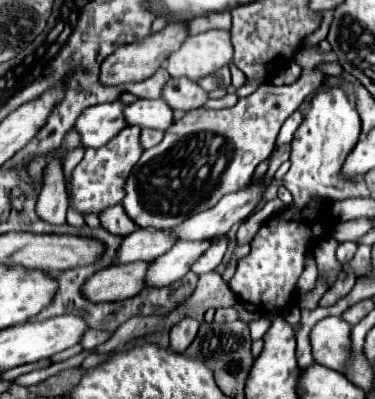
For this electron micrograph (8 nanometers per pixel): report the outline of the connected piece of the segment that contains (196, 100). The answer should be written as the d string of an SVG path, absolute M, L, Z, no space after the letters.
M180 77L180 79L170 79L164 89L162 89L162 99L172 107L180 111L190 111L198 109L206 103L208 93L194 81Z

